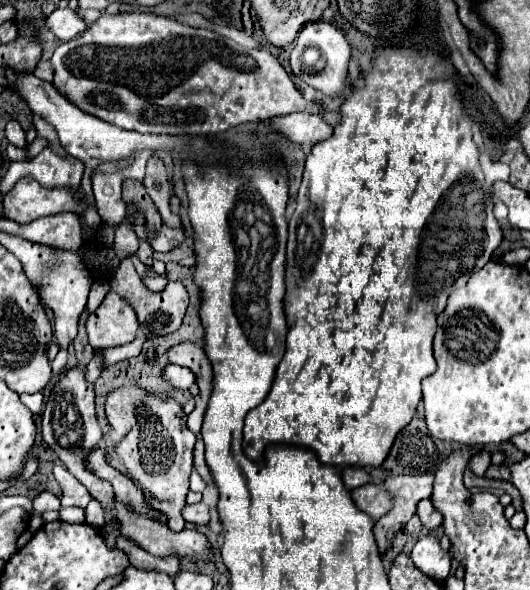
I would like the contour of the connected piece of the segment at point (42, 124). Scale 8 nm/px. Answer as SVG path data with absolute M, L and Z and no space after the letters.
M32 114L32 122L34 122L34 128L36 128L36 132L38 132L38 136L42 136L42 138L46 138L46 140L50 140L52 144L56 144L58 142L58 136L56 136L56 130L42 118L42 116L38 116L38 114Z

